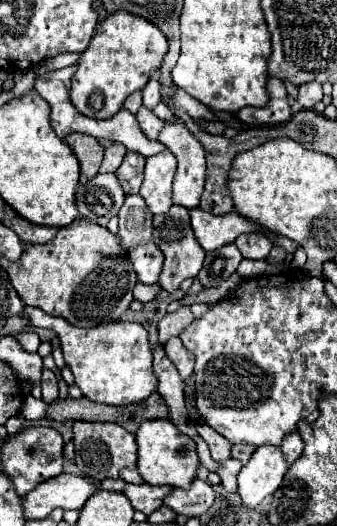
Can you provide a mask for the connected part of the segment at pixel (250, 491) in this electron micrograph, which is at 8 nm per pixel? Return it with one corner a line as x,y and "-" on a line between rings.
262,445
250,457
250,463
238,473
238,495
242,505
256,509
280,487
288,465
278,447

